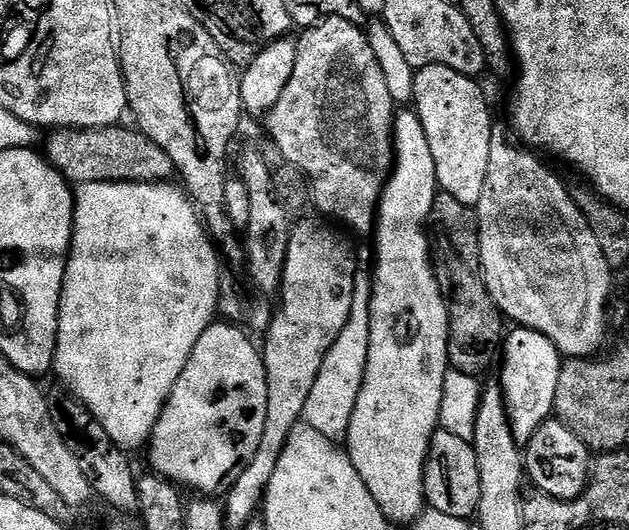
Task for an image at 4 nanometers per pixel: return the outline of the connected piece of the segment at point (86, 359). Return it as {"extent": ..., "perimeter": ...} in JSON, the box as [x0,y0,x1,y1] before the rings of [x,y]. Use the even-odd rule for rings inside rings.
{"extent":[54,182,246,450],"perimeter":[[[90,182],[79,185],[75,189],[74,195],[76,209],[72,223],[72,246],[68,250],[68,265],[60,295],[54,372],[55,375],[60,375],[60,380],[64,383],[61,385],[77,400],[81,400],[90,414],[94,414],[94,418],[102,426],[102,430],[106,430],[106,434],[110,434],[114,443],[125,450],[143,449],[152,438],[154,426],[170,398],[170,390],[174,390],[174,382],[178,382],[178,374],[182,374],[198,338],[202,338],[204,331],[217,319],[216,303],[218,303],[223,319],[240,322],[240,319],[246,314],[246,300],[232,286],[224,289],[220,294],[220,266],[218,264],[220,260],[217,251],[214,249],[213,241],[204,227],[204,221],[196,205],[192,203],[183,187],[172,182],[139,184]]]}

